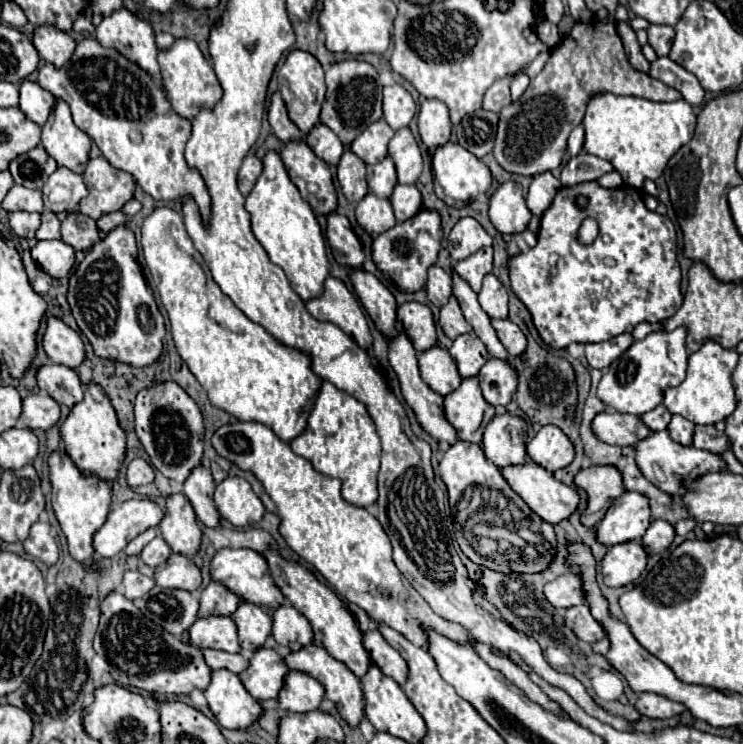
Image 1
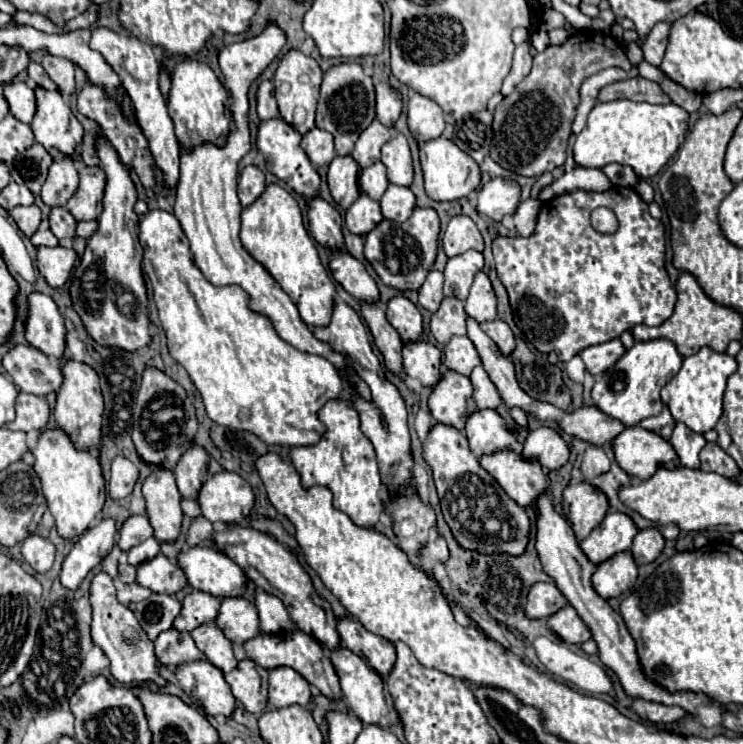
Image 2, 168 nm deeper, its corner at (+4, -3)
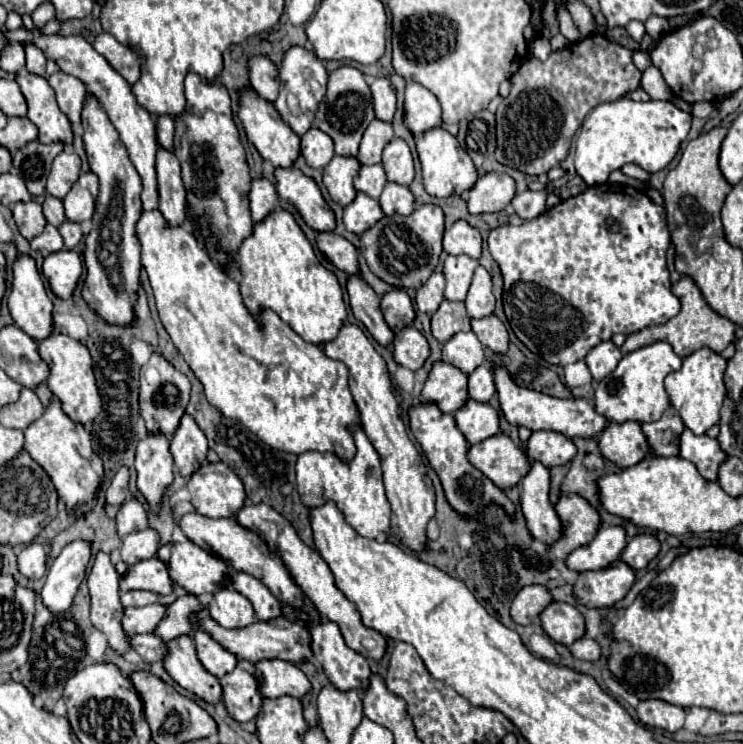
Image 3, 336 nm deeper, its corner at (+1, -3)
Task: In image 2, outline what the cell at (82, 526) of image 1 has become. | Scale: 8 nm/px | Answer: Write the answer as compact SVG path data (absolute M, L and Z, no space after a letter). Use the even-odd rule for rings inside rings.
M59 427L41 431L39 441L31 453L35 457L33 469L41 477L43 495L47 499L51 515L55 517L59 535L63 539L71 539L83 529L89 529L105 503L105 481L99 459L89 451L75 449L69 435Z

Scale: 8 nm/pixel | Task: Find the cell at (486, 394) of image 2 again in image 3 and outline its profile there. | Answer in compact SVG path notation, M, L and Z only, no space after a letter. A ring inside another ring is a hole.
M482 363L472 375L468 375L468 395L474 401L488 403L496 393L492 371L488 363Z

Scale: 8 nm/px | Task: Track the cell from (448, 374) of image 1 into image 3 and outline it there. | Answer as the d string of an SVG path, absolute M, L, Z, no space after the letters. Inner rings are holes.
M404 327L396 331L394 361L410 371L418 371L430 357L430 345L416 327Z

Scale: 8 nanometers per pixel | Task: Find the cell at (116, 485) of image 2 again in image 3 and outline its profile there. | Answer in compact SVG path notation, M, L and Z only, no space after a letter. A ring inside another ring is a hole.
M120 467L118 473L116 473L116 477L112 479L108 491L106 491L106 503L108 505L122 505L126 501L126 497L130 495L128 481L130 481L128 467Z

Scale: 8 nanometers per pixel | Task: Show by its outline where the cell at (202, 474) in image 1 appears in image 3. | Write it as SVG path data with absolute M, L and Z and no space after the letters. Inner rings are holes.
M190 415L182 417L180 427L178 427L176 435L172 437L170 451L174 457L176 471L184 479L192 477L192 473L196 473L196 469L200 469L200 463L206 461L208 441Z

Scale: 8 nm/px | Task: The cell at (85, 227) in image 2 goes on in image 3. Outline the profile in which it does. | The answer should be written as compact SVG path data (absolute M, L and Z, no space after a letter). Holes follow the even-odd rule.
M64 221L60 227L58 227L62 239L64 239L64 247L66 249L74 249L76 243L82 239L82 227L80 223L74 223L74 221Z

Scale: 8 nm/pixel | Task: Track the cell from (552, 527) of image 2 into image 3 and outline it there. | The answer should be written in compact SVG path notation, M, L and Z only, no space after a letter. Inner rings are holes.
M534 461L528 475L520 483L522 487L522 513L526 517L532 537L548 545L560 537L560 517L556 517L554 505L548 499L550 491L550 473L548 469Z

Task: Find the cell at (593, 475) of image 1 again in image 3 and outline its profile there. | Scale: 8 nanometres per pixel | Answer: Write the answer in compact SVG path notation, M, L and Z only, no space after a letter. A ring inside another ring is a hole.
M576 493L562 495L556 503L556 513L562 521L564 533L556 545L546 549L550 565L556 561L564 561L574 549L588 545L600 527L598 511Z

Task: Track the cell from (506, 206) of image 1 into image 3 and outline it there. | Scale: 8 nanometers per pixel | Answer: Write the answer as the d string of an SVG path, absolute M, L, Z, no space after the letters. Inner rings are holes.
M486 173L470 189L470 213L498 213L516 195L516 181L506 173Z

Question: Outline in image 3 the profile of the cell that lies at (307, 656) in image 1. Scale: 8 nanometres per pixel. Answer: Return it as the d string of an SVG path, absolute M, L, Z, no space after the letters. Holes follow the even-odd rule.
M210 617L202 619L202 625L224 649L250 663L264 659L282 659L298 665L308 661L308 657L312 657L312 647L310 647L312 635L308 633L308 627L298 621L288 621L286 617L276 617L272 621L256 621L244 629L224 629L218 623L214 623Z

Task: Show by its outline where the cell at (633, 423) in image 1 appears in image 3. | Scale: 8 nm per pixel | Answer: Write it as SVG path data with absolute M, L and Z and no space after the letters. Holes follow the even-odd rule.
M492 363L492 373L494 373L502 413L508 419L510 425L524 425L530 431L550 429L550 431L558 431L558 433L562 433L570 439L572 437L594 439L608 427L608 419L598 415L588 399L572 399L572 397L570 399L556 399L556 397L550 397L550 395L538 393L534 389L518 387L512 381L512 377L508 377L508 371L498 363Z

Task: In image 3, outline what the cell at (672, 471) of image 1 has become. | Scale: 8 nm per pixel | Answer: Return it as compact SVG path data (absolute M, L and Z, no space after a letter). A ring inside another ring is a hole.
M636 421L608 423L598 439L598 445L604 459L616 463L620 469L628 469L628 465L636 465L636 461L650 455L648 441L644 441L644 433Z

